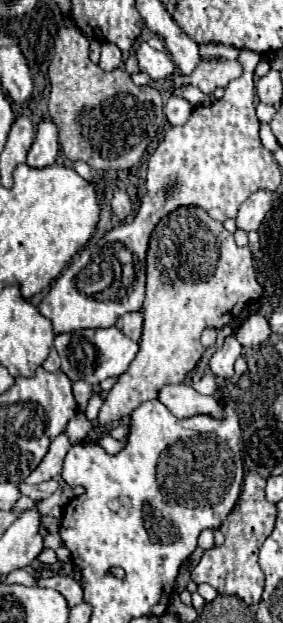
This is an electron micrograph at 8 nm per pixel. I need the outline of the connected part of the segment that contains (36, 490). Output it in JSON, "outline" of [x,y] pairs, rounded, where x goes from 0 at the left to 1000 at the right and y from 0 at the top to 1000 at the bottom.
{"outline":[[[198,764],[198,767],[184,767],[184,770],[170,770],[170,774],[148,774],[148,777],[127,777],[127,780],[106,780],[106,777],[71,777],[71,790],[85,793],[85,796],[99,796],[99,799],[113,799],[113,803],[163,803],[163,799],[177,799],[205,783],[212,783],[212,777],[219,777],[219,767],[212,764]]]}

